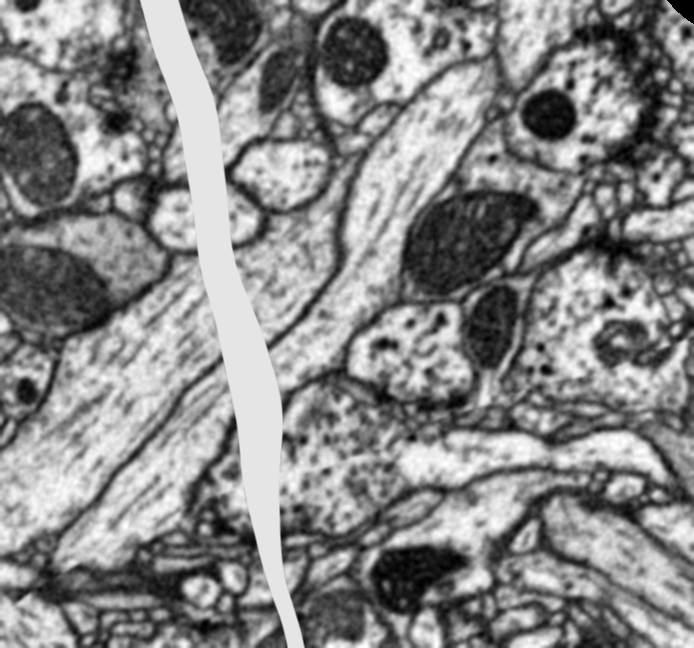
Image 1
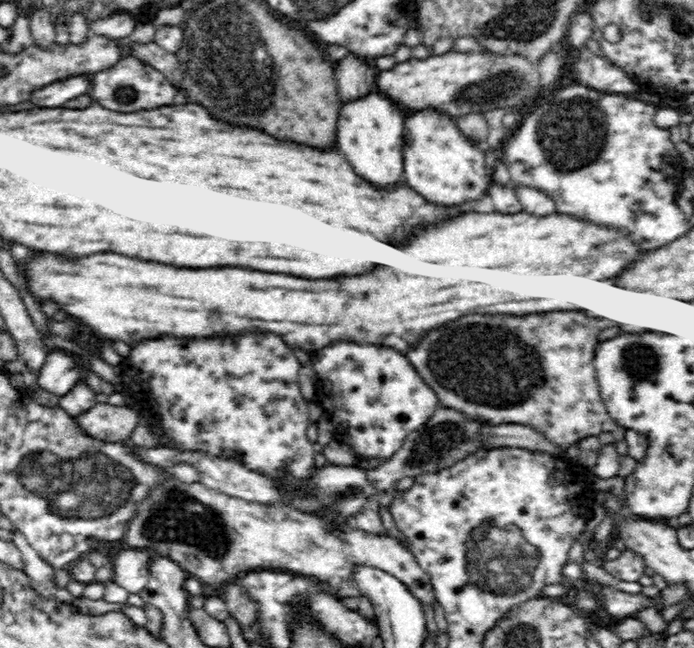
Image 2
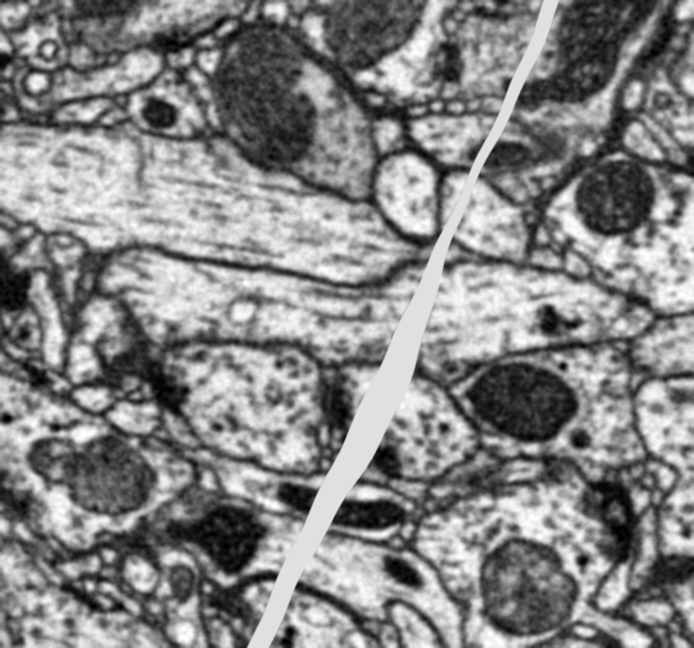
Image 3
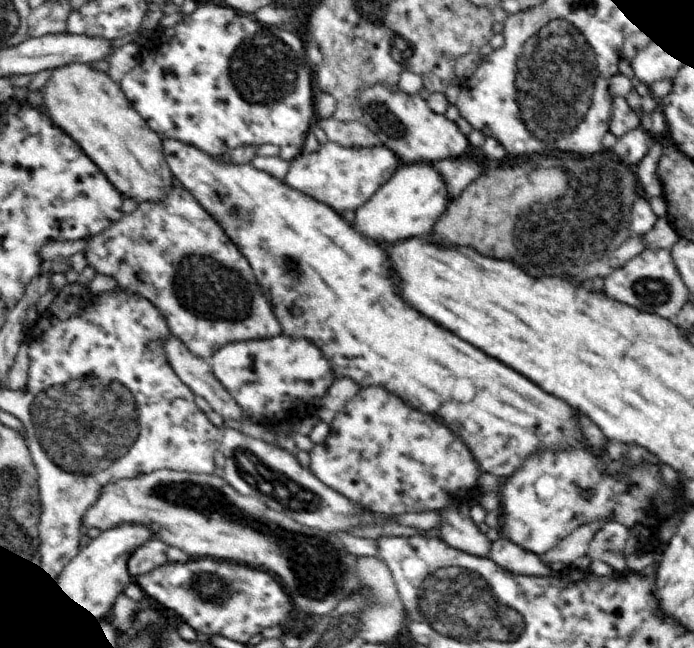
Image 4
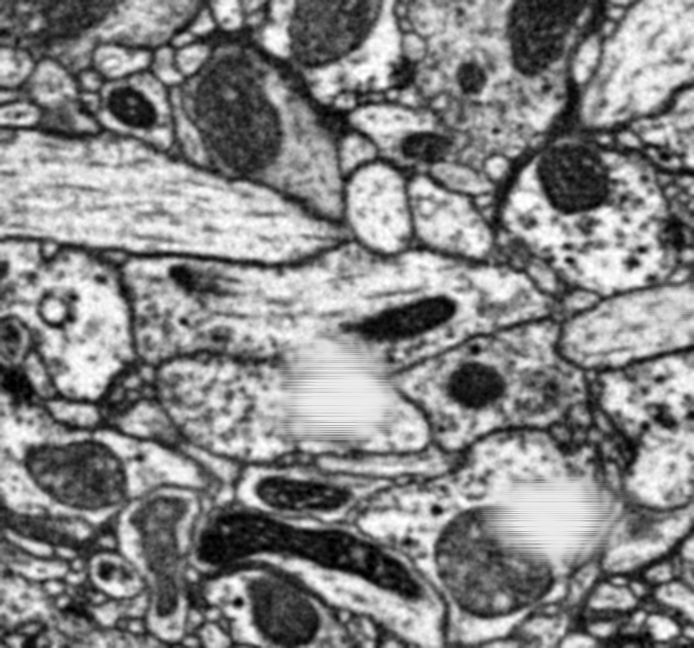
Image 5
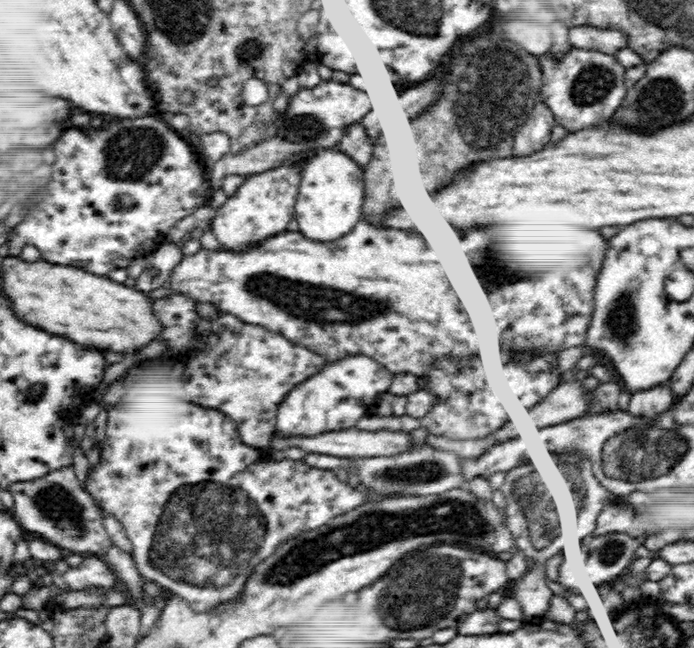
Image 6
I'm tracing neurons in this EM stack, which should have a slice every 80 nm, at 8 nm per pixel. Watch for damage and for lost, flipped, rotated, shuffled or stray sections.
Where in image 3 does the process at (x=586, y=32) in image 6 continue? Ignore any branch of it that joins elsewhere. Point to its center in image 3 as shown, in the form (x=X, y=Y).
(x=136, y=70)

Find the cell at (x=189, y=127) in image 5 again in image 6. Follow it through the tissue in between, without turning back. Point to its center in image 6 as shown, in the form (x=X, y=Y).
(x=535, y=133)

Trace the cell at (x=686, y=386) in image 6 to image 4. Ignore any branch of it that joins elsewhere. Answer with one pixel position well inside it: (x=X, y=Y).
(x=568, y=549)

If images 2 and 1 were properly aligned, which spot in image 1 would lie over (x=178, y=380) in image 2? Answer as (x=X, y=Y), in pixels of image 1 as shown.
(x=308, y=485)

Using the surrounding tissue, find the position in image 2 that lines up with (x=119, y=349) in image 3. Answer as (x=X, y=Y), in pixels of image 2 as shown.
(x=98, y=360)

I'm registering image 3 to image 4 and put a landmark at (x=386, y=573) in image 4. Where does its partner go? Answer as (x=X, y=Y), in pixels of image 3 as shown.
(x=185, y=501)

